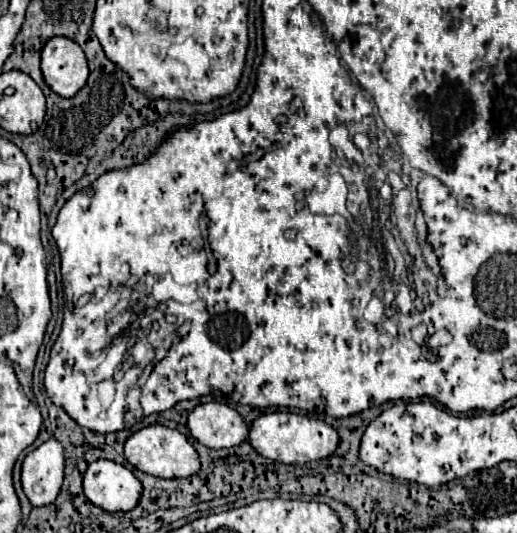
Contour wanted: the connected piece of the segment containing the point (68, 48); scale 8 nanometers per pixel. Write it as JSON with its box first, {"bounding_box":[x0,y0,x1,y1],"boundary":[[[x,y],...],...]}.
{"bounding_box":[42,38,88,98],"boundary":[[[50,38],[42,48],[42,74],[52,92],[62,98],[74,98],[88,80],[82,48],[70,38]]]}

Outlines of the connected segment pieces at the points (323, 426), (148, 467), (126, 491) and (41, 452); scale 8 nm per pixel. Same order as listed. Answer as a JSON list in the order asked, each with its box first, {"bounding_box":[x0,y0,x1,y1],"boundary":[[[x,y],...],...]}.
[{"bounding_box":[248,412,340,464],"boundary":[[[272,412],[258,416],[250,426],[248,442],[252,448],[262,454],[264,458],[270,458],[274,462],[282,464],[306,464],[310,460],[322,460],[328,458],[340,444],[338,432],[318,418],[308,418],[302,414],[292,412]]]},{"bounding_box":[124,424,200,480],"boundary":[[[160,424],[142,428],[132,438],[128,438],[128,442],[124,444],[124,454],[126,454],[126,460],[134,468],[138,468],[140,472],[146,472],[150,476],[164,478],[164,480],[190,478],[190,476],[200,472],[198,452],[188,442],[188,438],[184,434],[180,434],[178,430],[172,430],[172,428],[166,428],[166,426],[160,426]]]},{"bounding_box":[84,460,142,512],"boundary":[[[96,460],[84,474],[86,498],[108,512],[130,512],[142,496],[140,480],[124,466],[110,460]]]},{"bounding_box":[22,438,64,506],"boundary":[[[54,438],[26,454],[22,462],[22,488],[32,506],[48,506],[56,500],[64,480],[64,450]]]}]

